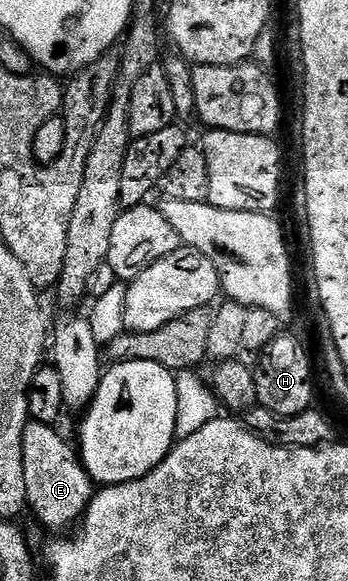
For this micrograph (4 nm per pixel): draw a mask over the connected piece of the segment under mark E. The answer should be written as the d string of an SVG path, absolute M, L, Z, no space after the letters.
M28 421L23 437L25 492L29 510L39 517L39 522L45 529L67 532L71 525L74 527L86 515L93 497L93 483L76 447L72 443L70 446L57 431L55 426Z

